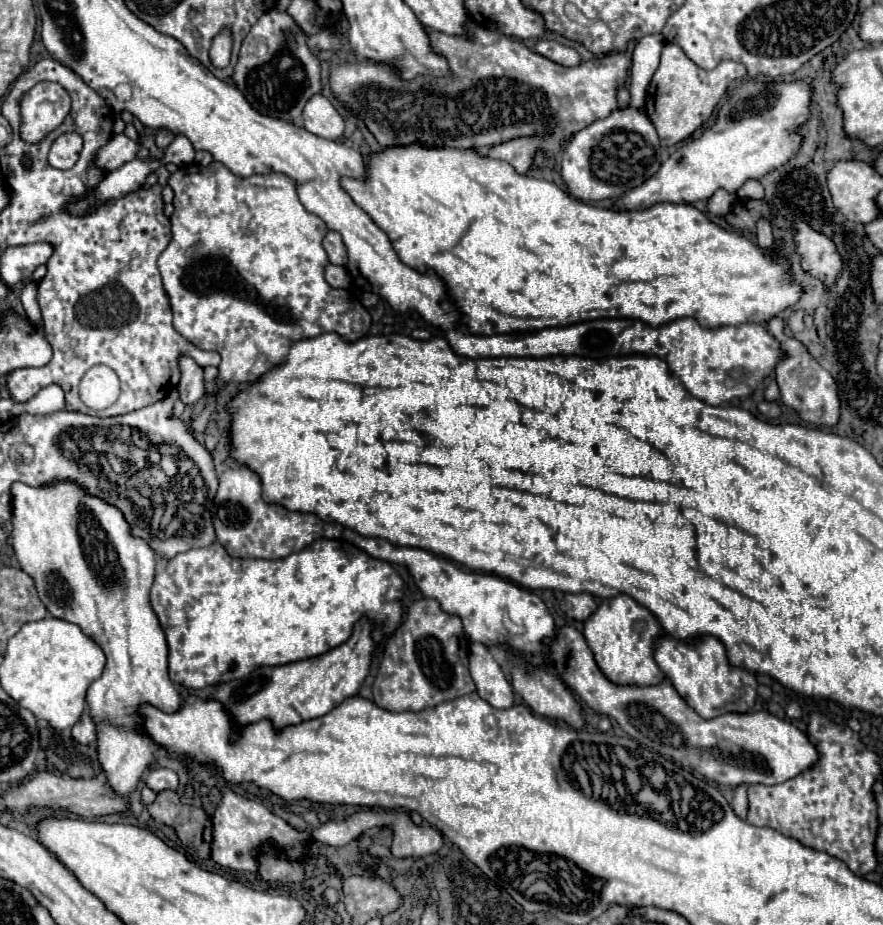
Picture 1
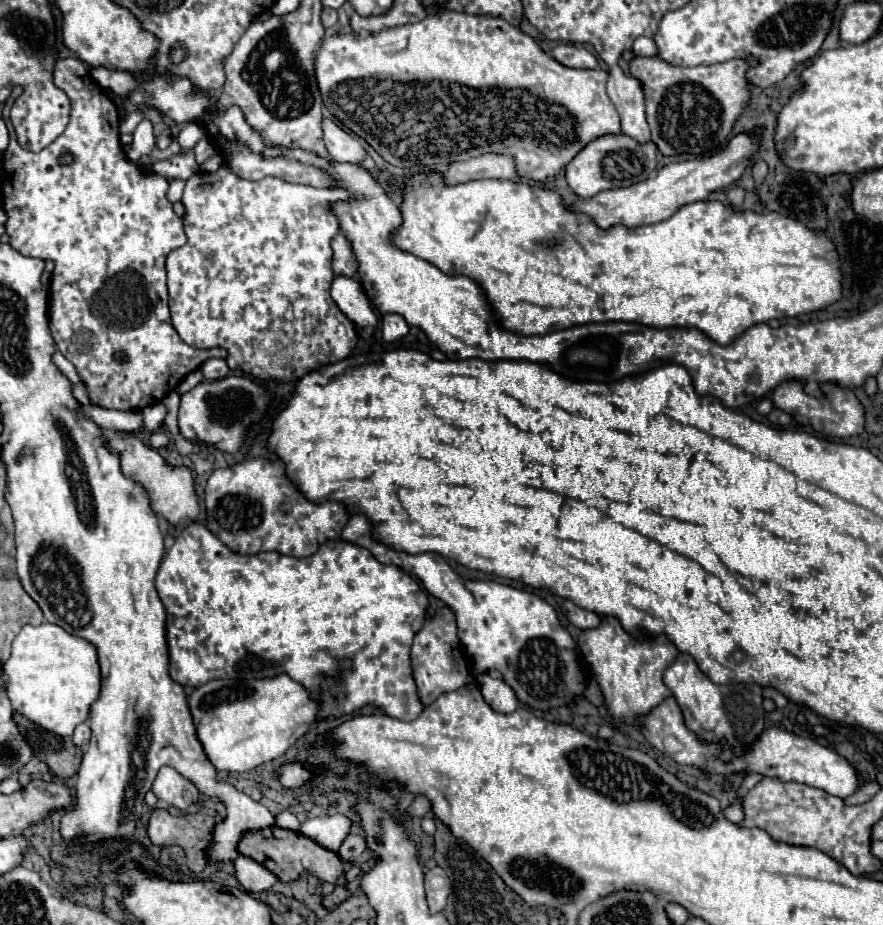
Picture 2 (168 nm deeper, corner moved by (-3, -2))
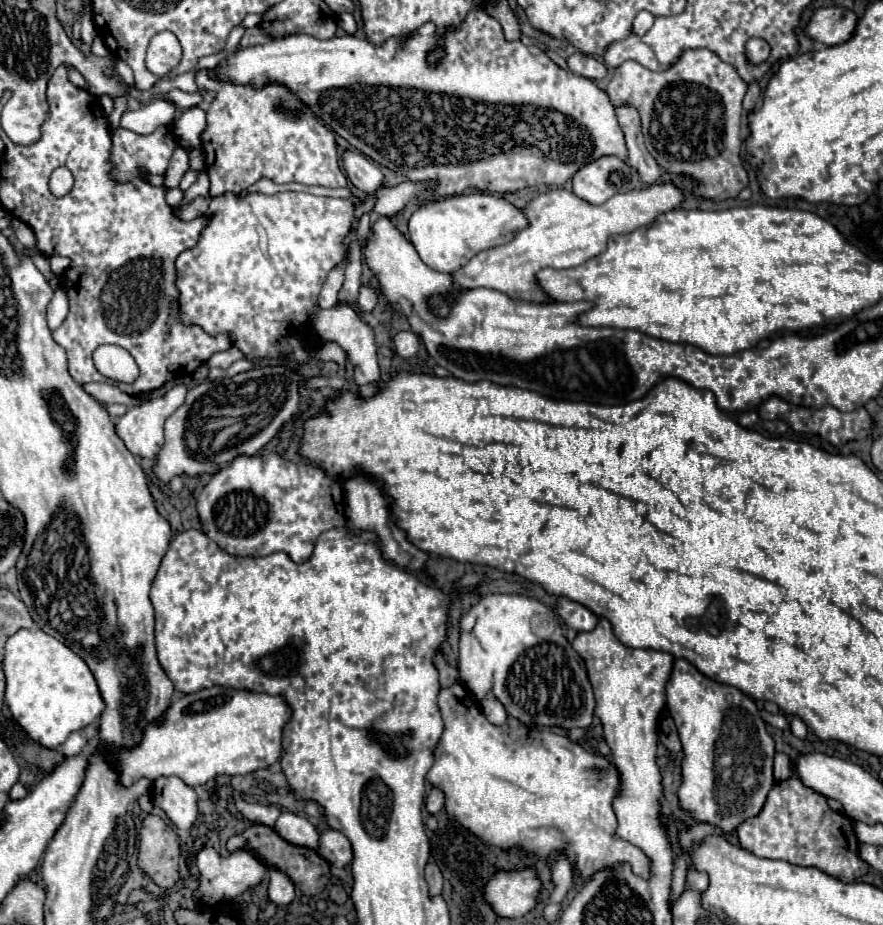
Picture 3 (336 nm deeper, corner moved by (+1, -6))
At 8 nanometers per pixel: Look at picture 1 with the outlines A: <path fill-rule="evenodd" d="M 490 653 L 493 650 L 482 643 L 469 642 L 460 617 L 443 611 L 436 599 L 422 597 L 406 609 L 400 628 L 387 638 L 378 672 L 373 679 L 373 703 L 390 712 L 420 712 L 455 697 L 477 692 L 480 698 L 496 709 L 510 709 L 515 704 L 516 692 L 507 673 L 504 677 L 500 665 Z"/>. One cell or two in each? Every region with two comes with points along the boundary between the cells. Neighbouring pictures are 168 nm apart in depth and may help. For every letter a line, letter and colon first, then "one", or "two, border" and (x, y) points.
A: two, border (471, 642), (468, 646), (468, 671), (476, 691)

